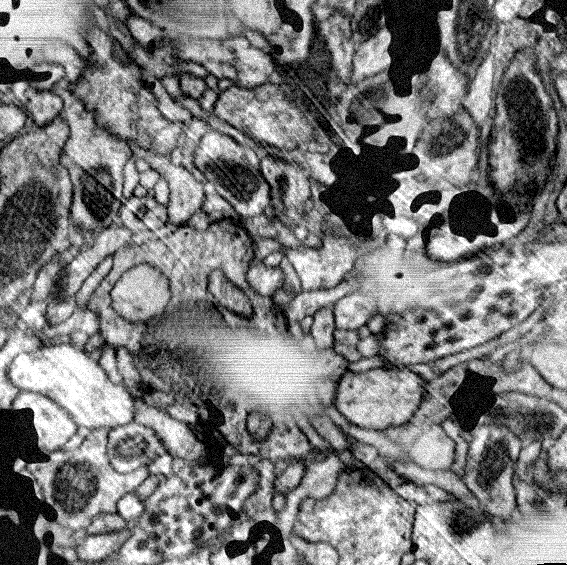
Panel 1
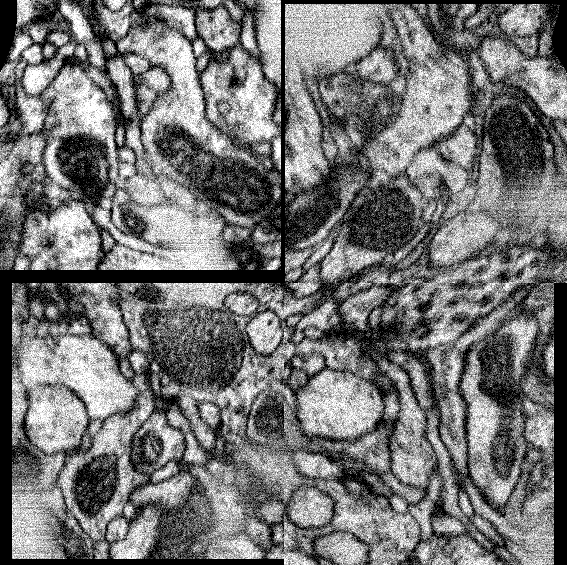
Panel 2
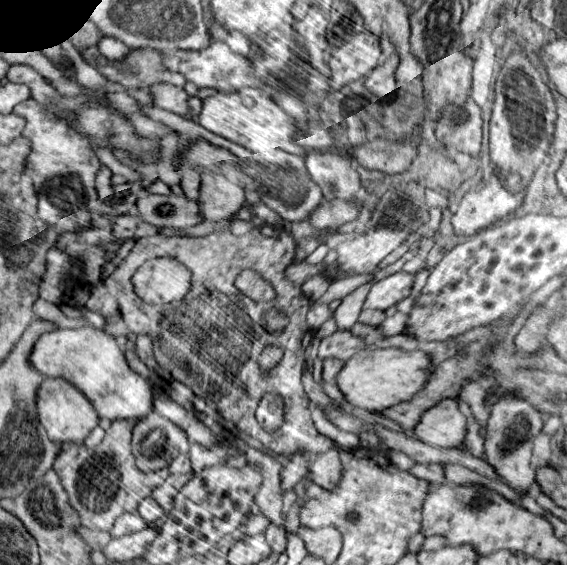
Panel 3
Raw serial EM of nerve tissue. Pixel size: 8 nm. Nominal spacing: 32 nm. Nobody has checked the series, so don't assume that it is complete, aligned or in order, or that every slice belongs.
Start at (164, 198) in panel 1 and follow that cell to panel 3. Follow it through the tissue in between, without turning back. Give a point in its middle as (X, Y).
(191, 180)

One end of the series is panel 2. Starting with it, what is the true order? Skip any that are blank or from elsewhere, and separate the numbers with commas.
2, 3, 1

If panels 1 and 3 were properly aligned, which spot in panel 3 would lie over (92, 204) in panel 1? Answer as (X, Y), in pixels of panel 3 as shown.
(61, 211)

